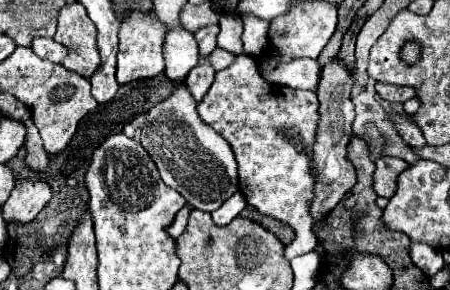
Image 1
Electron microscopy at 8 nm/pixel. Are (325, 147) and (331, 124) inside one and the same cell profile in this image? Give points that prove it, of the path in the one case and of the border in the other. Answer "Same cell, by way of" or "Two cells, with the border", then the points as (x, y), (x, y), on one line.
Same cell, by way of (327, 136)

